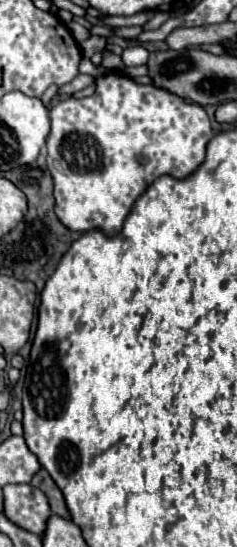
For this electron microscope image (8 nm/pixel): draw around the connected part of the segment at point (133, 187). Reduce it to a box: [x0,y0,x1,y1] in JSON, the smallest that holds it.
[47,73,213,235]

